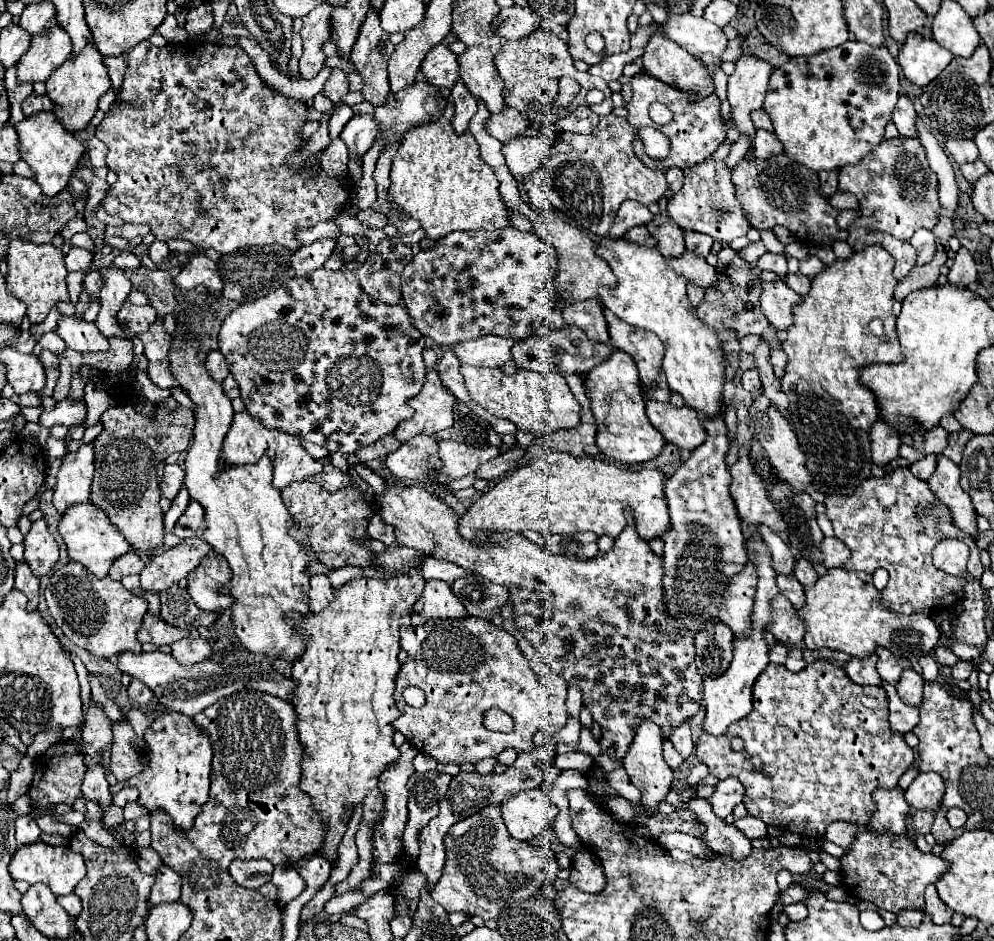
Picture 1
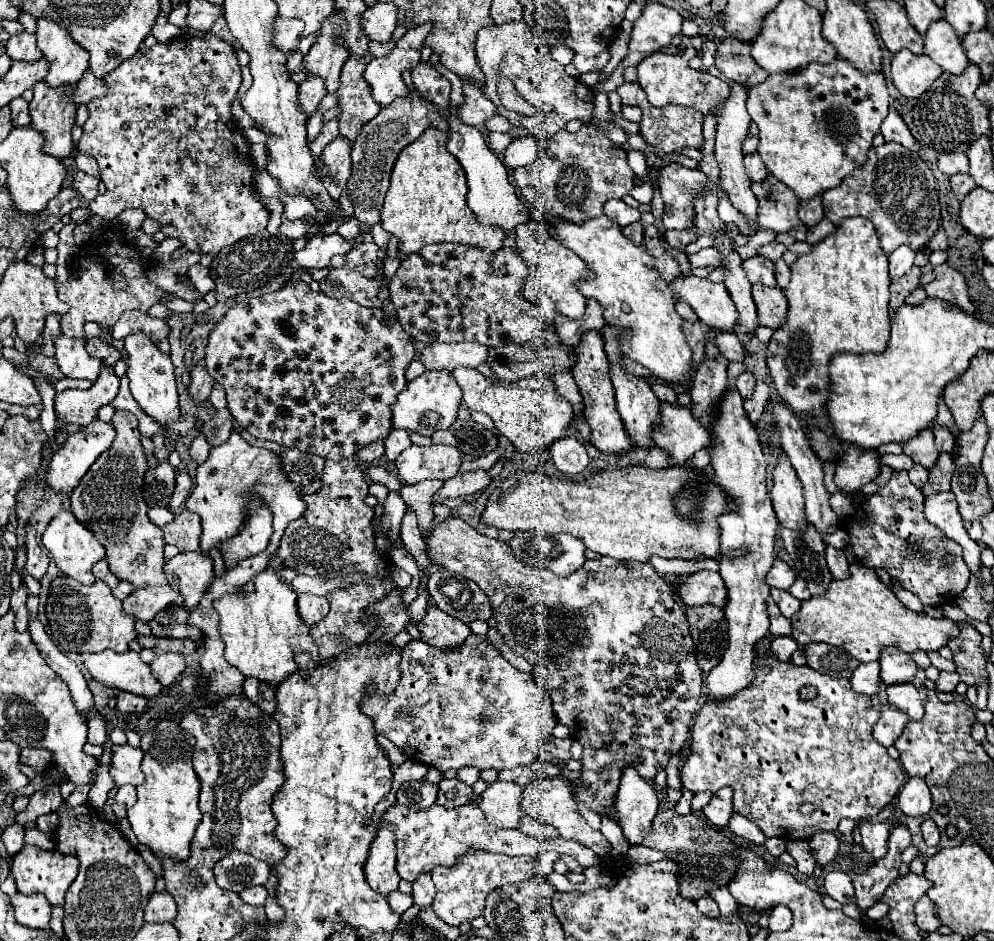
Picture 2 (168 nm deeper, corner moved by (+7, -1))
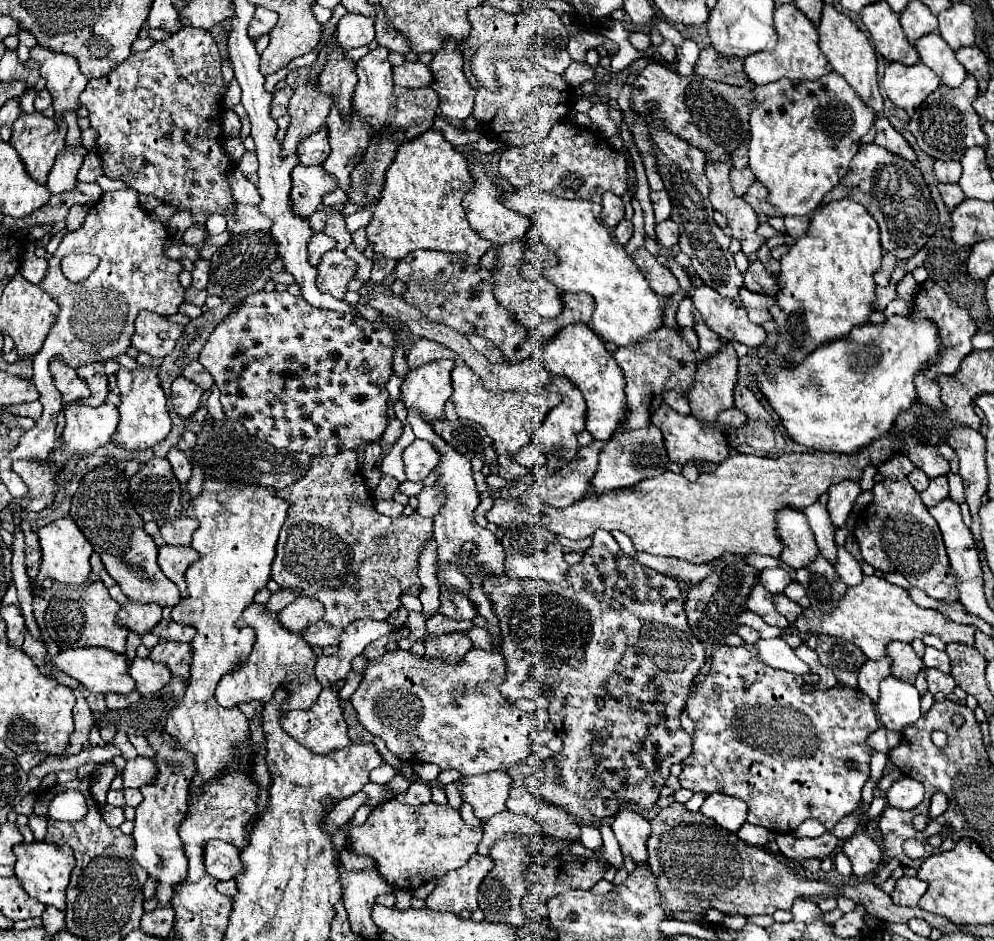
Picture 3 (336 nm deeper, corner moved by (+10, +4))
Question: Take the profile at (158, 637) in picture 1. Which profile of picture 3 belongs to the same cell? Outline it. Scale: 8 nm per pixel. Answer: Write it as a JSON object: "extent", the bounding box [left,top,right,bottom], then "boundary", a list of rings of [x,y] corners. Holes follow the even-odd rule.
{"extent":[149,640,193,680],"boundary":[[[159,640],[159,644],[151,648],[149,658],[165,662],[173,674],[189,680],[189,664],[193,658],[191,644],[173,642],[173,640]]]}

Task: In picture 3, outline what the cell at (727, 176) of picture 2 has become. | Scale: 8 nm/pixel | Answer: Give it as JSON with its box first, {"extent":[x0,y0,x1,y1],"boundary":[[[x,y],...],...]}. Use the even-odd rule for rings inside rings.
{"extent":[705,158,767,254],"boundary":[[[731,158],[723,160],[709,160],[705,166],[705,174],[711,182],[711,204],[715,210],[719,210],[729,220],[729,236],[737,238],[741,242],[741,250],[745,254],[757,252],[767,240],[759,236],[755,230],[759,226],[755,210],[743,200],[743,196],[737,196],[733,192],[729,172],[731,172]]]}

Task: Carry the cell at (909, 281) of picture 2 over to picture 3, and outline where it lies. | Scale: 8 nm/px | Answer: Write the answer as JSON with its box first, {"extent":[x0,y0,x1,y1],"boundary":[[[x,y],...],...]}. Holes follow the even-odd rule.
{"extent":[875,284,897,310],"boundary":[[[887,284],[877,288],[877,298],[875,298],[875,310],[885,310],[885,306],[897,298],[897,284]]]}

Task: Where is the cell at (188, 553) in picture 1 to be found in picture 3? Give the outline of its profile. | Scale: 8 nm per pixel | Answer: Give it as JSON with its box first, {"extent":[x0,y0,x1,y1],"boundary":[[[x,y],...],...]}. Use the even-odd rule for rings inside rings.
{"extent":[117,600,161,636],"boundary":[[[127,600],[117,614],[117,622],[121,626],[127,626],[129,630],[139,632],[141,636],[149,632],[159,620],[161,620],[159,604],[139,604],[135,600]]]}

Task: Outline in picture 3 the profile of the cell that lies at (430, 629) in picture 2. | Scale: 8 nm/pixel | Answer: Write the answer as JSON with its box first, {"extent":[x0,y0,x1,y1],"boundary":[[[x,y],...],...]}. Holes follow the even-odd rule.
{"extent":[425,632,473,662],"boundary":[[[449,632],[449,634],[429,634],[425,638],[425,658],[443,658],[445,662],[459,662],[465,652],[473,646],[471,638],[465,632]]]}

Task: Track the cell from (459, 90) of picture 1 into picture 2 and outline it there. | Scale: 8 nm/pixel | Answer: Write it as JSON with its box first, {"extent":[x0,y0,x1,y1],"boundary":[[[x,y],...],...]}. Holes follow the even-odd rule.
{"extent":[448,107,528,233],"boundary":[[[450,107],[450,141],[448,141],[448,151],[460,161],[462,169],[466,171],[466,179],[468,179],[468,195],[466,195],[466,203],[468,207],[474,211],[476,219],[482,225],[492,225],[492,227],[500,227],[506,233],[514,233],[516,225],[526,223],[528,221],[528,211],[524,207],[524,203],[516,197],[514,187],[508,183],[508,173],[506,167],[500,163],[500,159],[496,157],[496,153],[486,145],[482,133],[476,127],[464,125],[454,109]]]}

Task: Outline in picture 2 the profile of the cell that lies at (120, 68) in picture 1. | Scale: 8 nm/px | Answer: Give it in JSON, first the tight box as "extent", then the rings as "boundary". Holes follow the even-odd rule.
{"extent":[72,69,108,105],"boundary":[[[88,69],[84,75],[86,75],[86,77],[80,79],[80,83],[76,85],[76,89],[74,89],[74,93],[72,93],[72,97],[74,97],[74,101],[76,101],[78,105],[88,103],[90,99],[100,97],[100,95],[104,95],[104,93],[108,91],[108,89],[102,85],[102,79],[94,77],[90,69]]]}

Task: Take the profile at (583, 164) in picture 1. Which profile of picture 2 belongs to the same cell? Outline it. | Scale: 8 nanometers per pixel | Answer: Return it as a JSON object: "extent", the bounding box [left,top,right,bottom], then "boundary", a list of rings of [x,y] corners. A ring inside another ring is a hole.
{"extent":[514,123,634,223],"boundary":[[[586,123],[576,133],[558,131],[540,143],[536,163],[514,169],[514,183],[520,189],[520,195],[534,207],[582,223],[600,217],[608,199],[622,199],[628,195],[634,187],[634,171],[628,167],[622,147],[610,141],[600,129]]]}

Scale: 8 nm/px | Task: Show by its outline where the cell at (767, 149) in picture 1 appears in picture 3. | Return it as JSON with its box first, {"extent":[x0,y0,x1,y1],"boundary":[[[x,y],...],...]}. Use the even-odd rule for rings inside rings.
{"extent":[731,166,757,196],"boundary":[[[745,166],[745,168],[741,168],[741,170],[731,170],[731,182],[733,182],[733,190],[735,190],[735,194],[739,194],[739,196],[743,196],[745,194],[745,190],[753,184],[753,180],[757,180],[755,178],[755,174],[753,174],[753,170],[749,168],[749,166]]]}

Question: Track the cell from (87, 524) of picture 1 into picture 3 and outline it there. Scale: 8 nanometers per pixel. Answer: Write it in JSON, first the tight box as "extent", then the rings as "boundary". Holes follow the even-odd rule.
{"extent":[39,516,93,584],"boundary":[[[71,516],[59,518],[39,530],[39,544],[43,550],[41,558],[41,572],[39,580],[51,578],[57,582],[67,582],[67,584],[83,584],[89,580],[91,566],[89,566],[89,556],[93,554],[91,542],[83,536],[83,532],[77,528]]]}

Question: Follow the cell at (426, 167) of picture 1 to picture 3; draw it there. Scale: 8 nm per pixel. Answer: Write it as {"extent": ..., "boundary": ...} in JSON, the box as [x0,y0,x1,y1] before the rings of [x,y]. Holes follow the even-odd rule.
{"extent":[367,130,493,264],"boundary":[[[427,130],[421,136],[403,142],[393,164],[387,168],[383,194],[371,208],[373,218],[367,232],[369,242],[375,244],[375,252],[393,260],[401,260],[417,248],[463,252],[467,254],[467,262],[477,264],[493,244],[479,238],[465,218],[461,200],[471,184],[473,178],[467,170],[467,160],[439,130]]]}

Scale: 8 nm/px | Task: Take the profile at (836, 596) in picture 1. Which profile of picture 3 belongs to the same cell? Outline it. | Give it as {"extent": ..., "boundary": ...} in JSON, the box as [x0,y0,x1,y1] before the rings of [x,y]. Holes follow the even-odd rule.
{"extent":[795,576,975,660],"boundary":[[[863,576],[863,582],[857,586],[849,586],[847,592],[839,598],[837,606],[829,614],[813,612],[811,608],[803,608],[801,618],[795,620],[795,630],[799,634],[829,634],[835,638],[843,638],[855,642],[871,660],[883,658],[889,642],[913,642],[915,638],[925,638],[929,634],[939,636],[945,644],[963,642],[975,644],[975,626],[965,626],[949,620],[937,610],[917,606],[903,588],[887,582],[881,576]]]}

